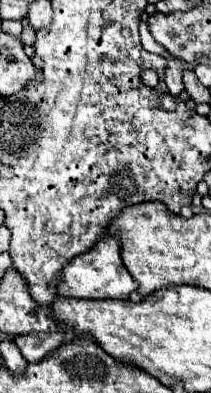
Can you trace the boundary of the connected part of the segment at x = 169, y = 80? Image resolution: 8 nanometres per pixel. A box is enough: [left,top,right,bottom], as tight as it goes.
[164,58,184,96]

